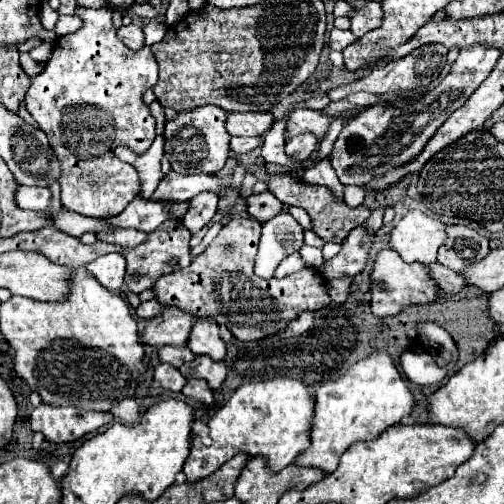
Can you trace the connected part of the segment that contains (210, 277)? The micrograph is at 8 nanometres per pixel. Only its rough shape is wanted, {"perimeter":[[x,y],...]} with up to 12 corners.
{"perimeter":[[235,217],[153,291],[259,339],[331,305],[317,269],[253,273],[261,223]]}

